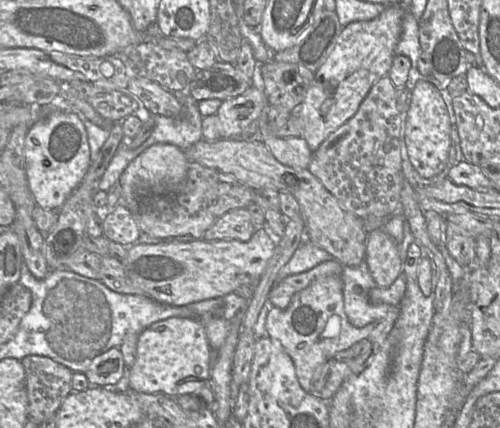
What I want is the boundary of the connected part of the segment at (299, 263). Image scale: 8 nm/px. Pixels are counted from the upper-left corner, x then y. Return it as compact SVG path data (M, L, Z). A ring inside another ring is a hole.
M304 242L295 251L290 260L278 271L275 285L289 275L308 271L332 258L330 253L314 245L312 242Z

